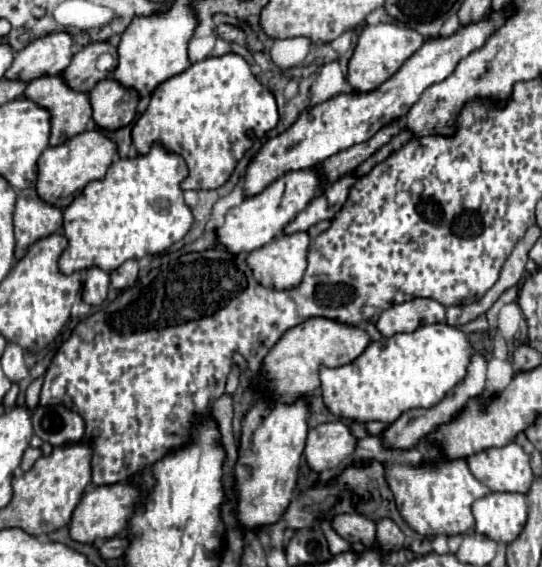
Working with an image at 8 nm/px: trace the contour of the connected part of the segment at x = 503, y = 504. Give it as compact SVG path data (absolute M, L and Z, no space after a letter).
M490 492L472 504L476 532L496 542L510 544L526 524L526 496L510 492Z

